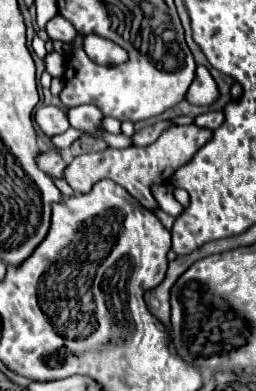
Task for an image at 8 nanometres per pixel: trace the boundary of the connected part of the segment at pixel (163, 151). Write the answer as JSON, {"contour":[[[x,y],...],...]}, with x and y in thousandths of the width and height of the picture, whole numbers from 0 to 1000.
{"contour":[[[762,317],[738,322],[668,322],[629,338],[629,348],[582,368],[582,373],[496,373],[496,379],[410,379],[410,389],[371,394],[316,394],[285,404],[285,414],[254,430],[254,460],[293,491],[348,491],[355,476],[395,460],[426,455],[473,471],[535,517],[551,517],[566,532],[605,537],[613,517],[590,501],[582,476],[590,471],[652,471],[676,450],[676,440],[730,419],[754,394],[824,353],[824,332],[770,327]]]}

